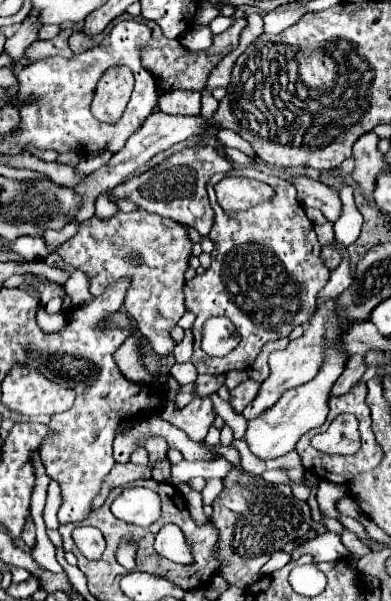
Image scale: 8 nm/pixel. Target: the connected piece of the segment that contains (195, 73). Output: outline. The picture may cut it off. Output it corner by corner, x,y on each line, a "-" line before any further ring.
238,19
232,23
232,27
228,27
224,33
220,35
214,35
214,43
210,49
202,51
202,53
190,53
186,51
178,39
168,39
164,37
162,29
152,23
152,37
150,37
150,43
146,45
146,49
142,51
142,65
144,69
148,69
154,77
156,77
156,83
162,91
176,91
176,89
190,89
190,91
202,91
204,85
206,85
206,79
210,75
210,71
230,53
234,51
234,47
238,47
238,39
240,39
240,33
242,29
246,27
246,21
244,19

